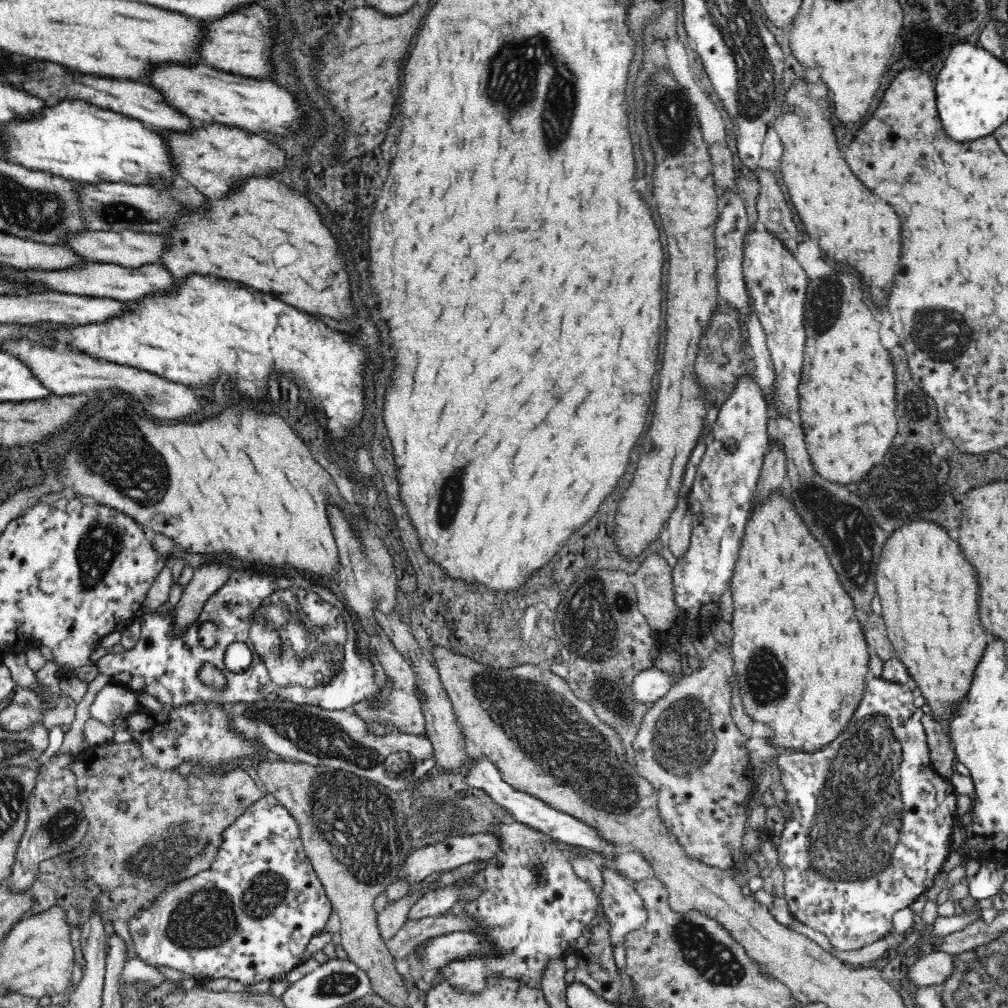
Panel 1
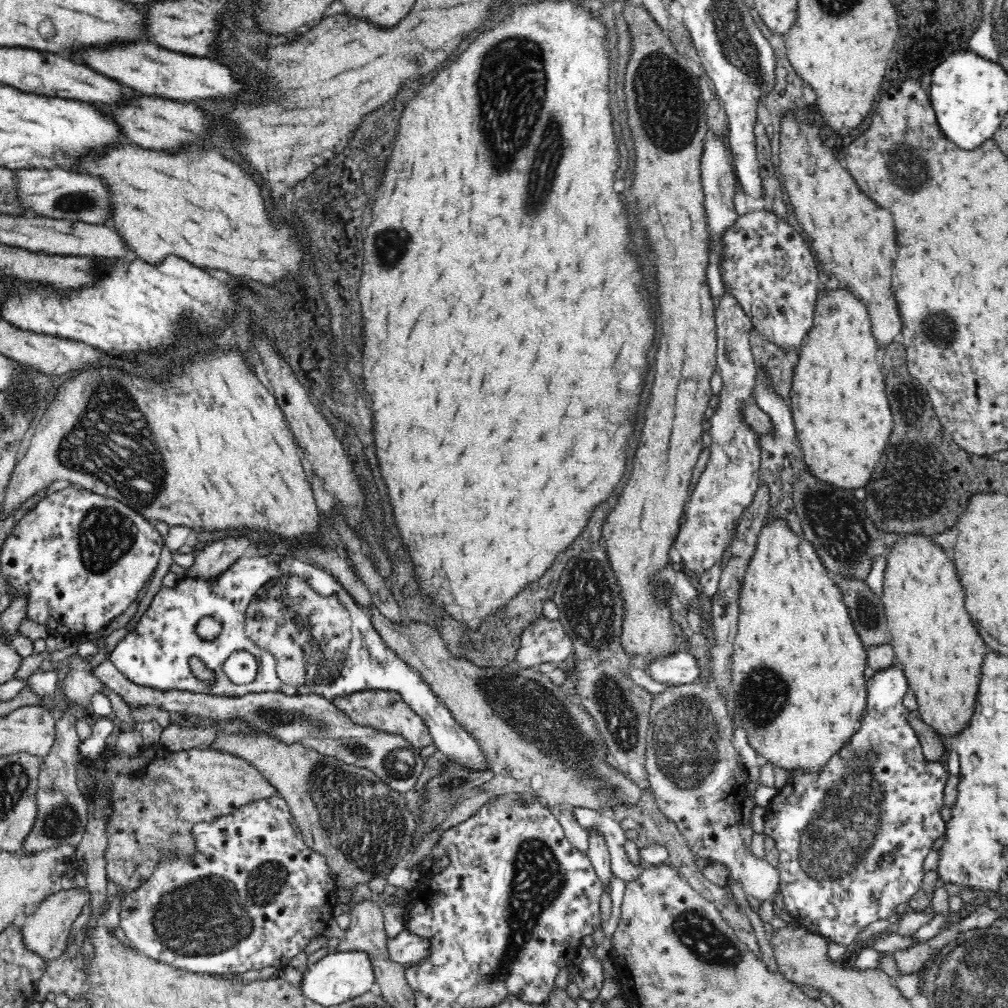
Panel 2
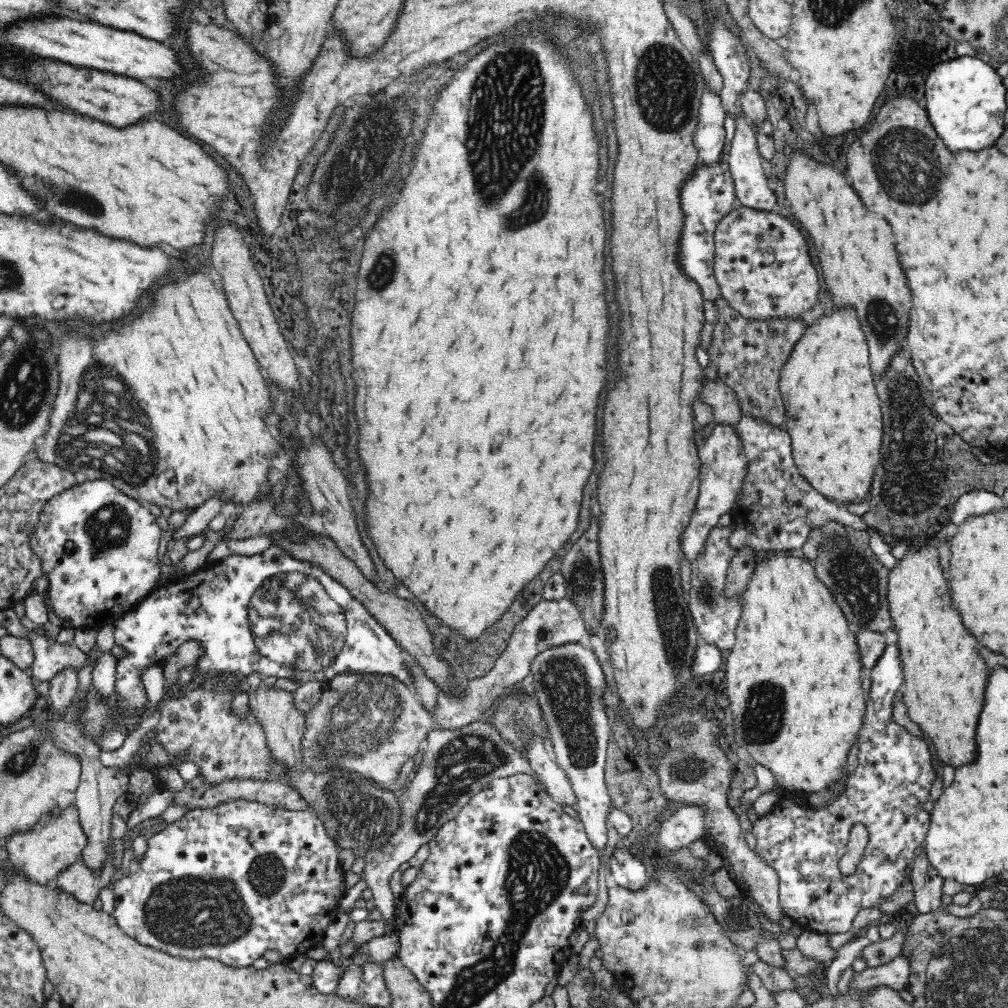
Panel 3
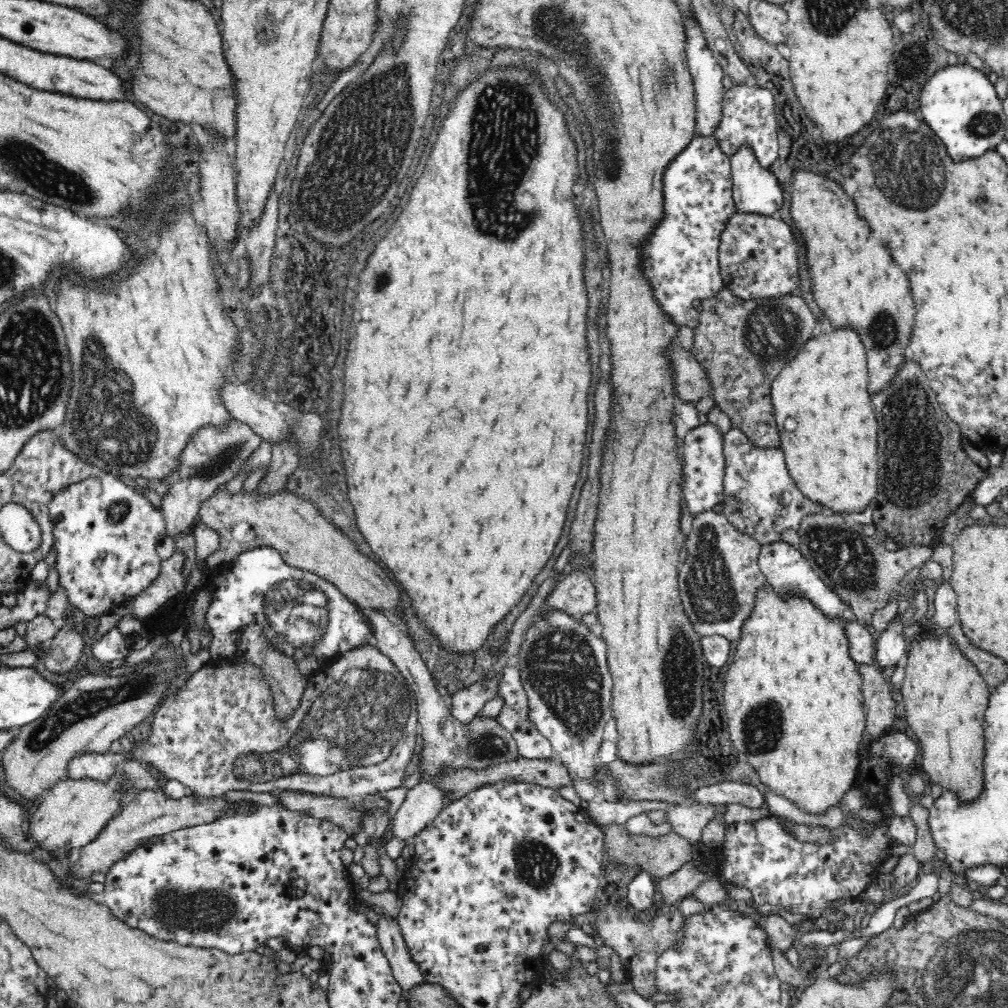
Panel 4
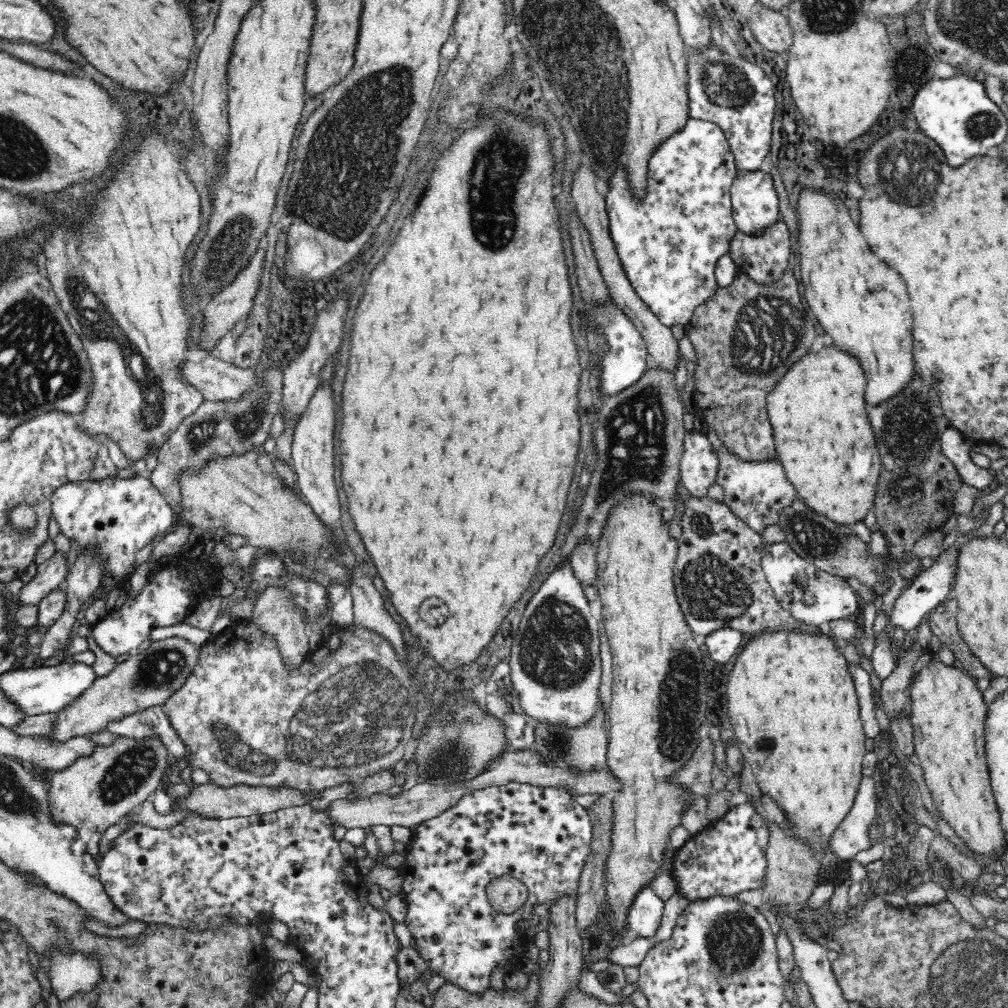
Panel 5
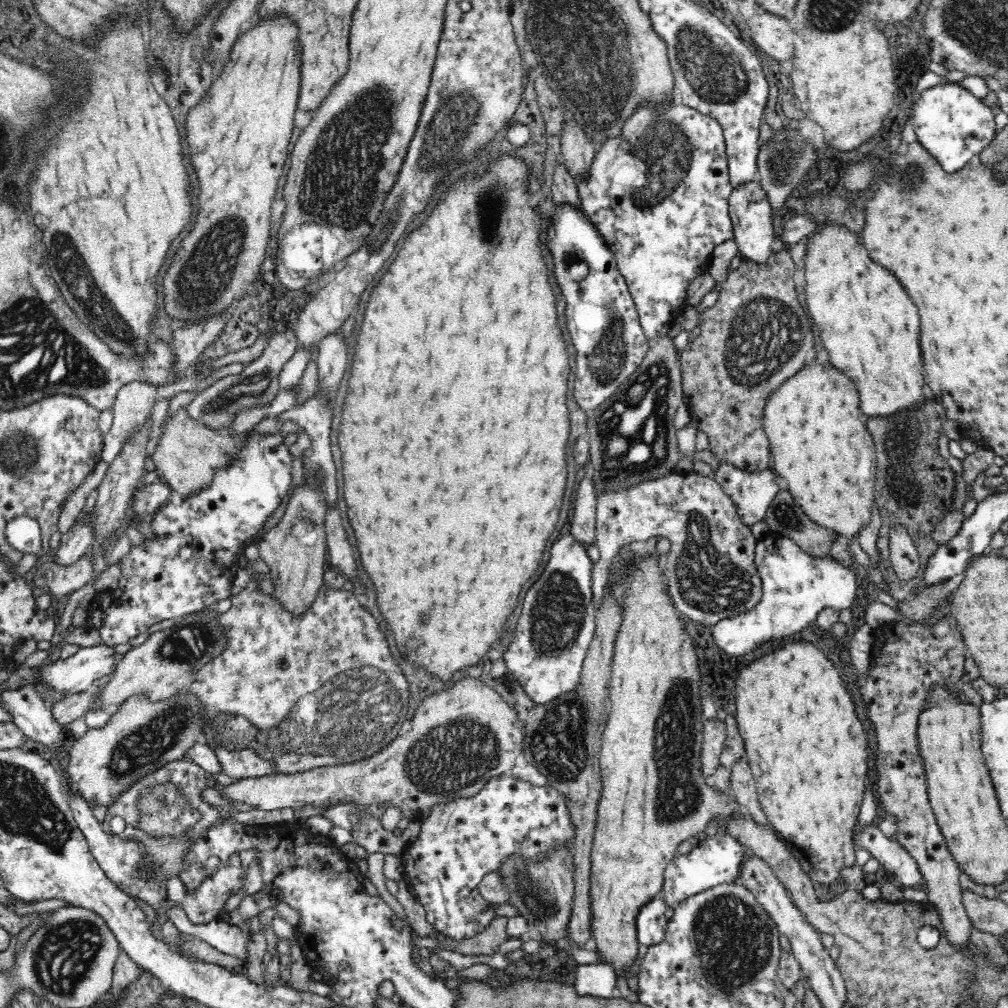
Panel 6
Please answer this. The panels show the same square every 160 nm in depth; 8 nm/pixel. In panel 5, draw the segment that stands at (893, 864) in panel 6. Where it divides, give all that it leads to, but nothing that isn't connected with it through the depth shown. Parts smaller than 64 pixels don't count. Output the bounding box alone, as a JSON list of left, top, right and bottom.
[828,777,878,860]

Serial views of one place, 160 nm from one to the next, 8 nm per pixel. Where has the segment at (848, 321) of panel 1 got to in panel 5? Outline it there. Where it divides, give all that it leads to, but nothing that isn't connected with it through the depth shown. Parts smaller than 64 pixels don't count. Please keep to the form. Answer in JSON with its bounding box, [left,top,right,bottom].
[767,340,880,525]

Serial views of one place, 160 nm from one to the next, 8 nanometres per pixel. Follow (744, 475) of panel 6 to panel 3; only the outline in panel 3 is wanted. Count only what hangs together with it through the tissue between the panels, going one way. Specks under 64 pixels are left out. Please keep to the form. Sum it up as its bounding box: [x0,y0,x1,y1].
[728,418,867,552]

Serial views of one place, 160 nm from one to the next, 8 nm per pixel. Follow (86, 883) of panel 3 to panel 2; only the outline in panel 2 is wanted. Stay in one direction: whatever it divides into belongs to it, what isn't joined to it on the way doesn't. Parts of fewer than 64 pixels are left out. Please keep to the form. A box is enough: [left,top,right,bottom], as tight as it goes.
[20,888,90,968]

